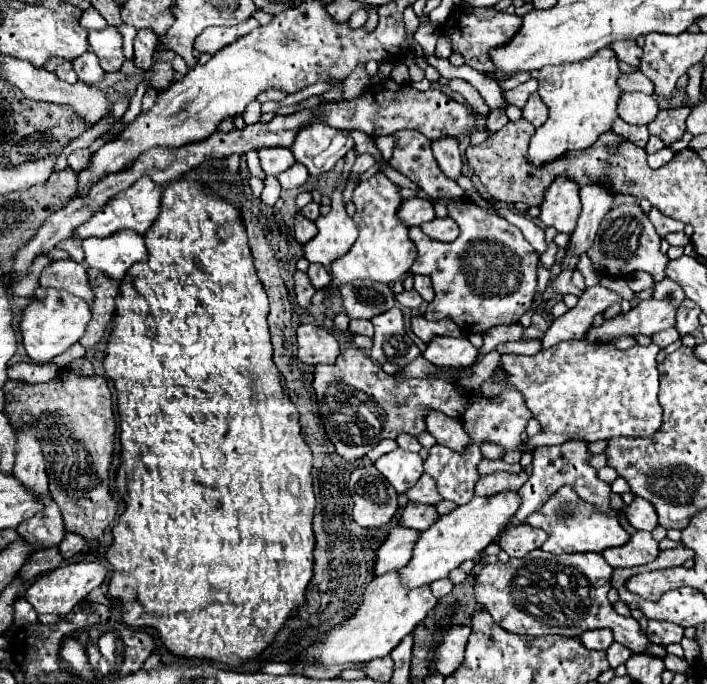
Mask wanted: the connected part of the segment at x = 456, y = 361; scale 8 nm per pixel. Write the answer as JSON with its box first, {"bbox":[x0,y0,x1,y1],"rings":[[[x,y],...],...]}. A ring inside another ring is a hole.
{"bbox":[423,336,479,366],"rings":[[[439,336],[427,344],[423,356],[435,366],[471,366],[477,358],[479,350],[467,338],[451,338]]]}

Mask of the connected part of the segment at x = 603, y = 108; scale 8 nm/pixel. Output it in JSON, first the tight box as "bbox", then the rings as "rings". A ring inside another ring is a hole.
{"bbox":[527,47,623,166],"rings":[[[609,47],[601,49],[583,62],[545,66],[543,70],[539,70],[539,78],[537,78],[539,80],[539,96],[549,106],[549,118],[541,128],[535,130],[531,144],[529,144],[527,160],[531,160],[537,166],[547,164],[555,158],[561,158],[565,152],[589,148],[599,138],[599,134],[607,132],[613,126],[613,122],[617,120],[617,104],[619,104],[619,98],[623,96],[623,90],[619,90],[619,84],[617,84],[619,76],[621,76],[621,70],[619,70],[617,56]]]}

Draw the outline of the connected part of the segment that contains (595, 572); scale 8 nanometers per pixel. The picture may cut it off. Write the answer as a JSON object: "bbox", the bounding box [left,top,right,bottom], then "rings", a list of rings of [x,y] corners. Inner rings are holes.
{"bbox":[475,548,649,652],"rings":[[[541,548],[507,564],[483,566],[475,582],[475,600],[485,606],[493,620],[509,632],[525,636],[579,636],[585,630],[609,628],[613,638],[631,652],[645,652],[649,640],[641,634],[635,618],[619,616],[607,600],[613,568],[601,554],[547,554]]]}

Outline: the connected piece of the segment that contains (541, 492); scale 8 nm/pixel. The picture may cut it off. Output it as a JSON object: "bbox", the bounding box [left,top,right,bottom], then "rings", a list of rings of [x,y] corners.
{"bbox":[505,442,611,528],"rings":[[[563,442],[559,446],[537,446],[533,450],[533,464],[531,464],[533,472],[529,474],[529,480],[519,488],[521,504],[505,528],[523,524],[529,514],[541,510],[541,506],[547,502],[547,498],[551,498],[551,494],[555,494],[555,490],[559,490],[565,484],[569,484],[583,502],[595,504],[595,508],[599,512],[609,512],[611,510],[611,506],[609,506],[611,484],[603,482],[597,476],[597,470],[593,466],[589,466],[589,460],[593,454],[589,452],[587,446],[589,446],[589,442]]]}

